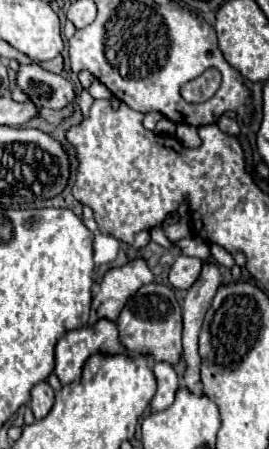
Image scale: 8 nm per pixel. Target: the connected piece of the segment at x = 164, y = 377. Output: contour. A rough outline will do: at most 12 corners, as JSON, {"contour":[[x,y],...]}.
{"contour":[[153,365],[157,393],[151,401],[155,411],[175,401],[179,377],[173,365]]}

